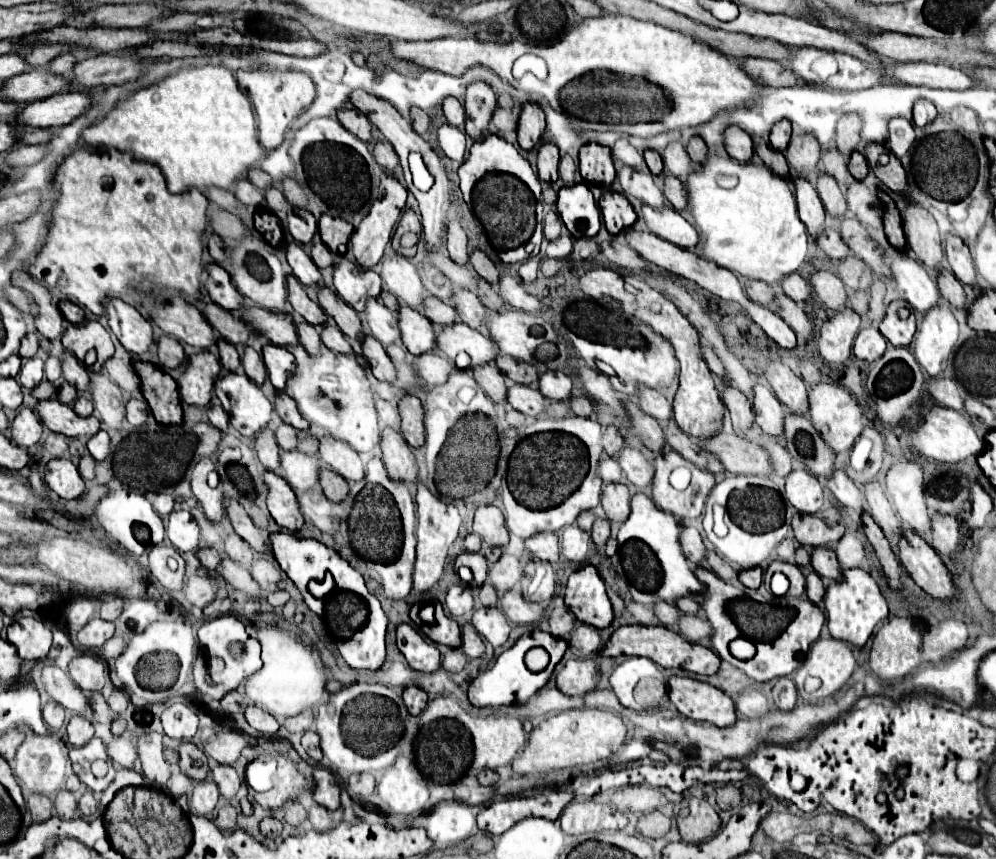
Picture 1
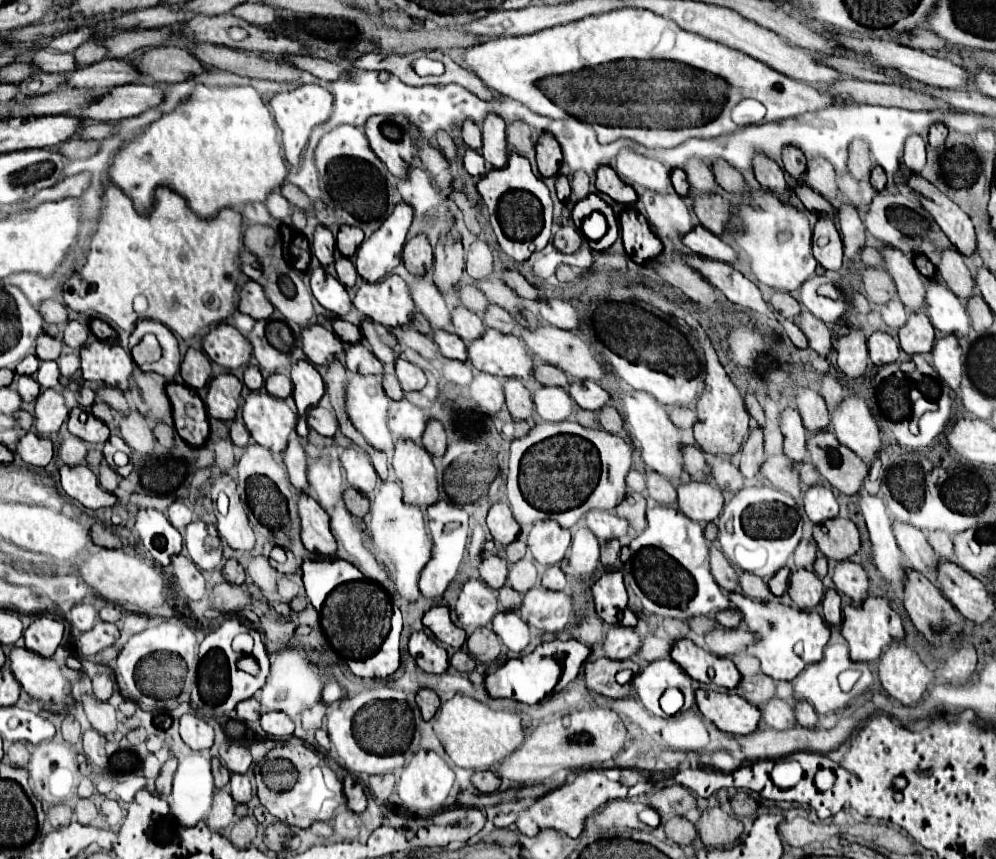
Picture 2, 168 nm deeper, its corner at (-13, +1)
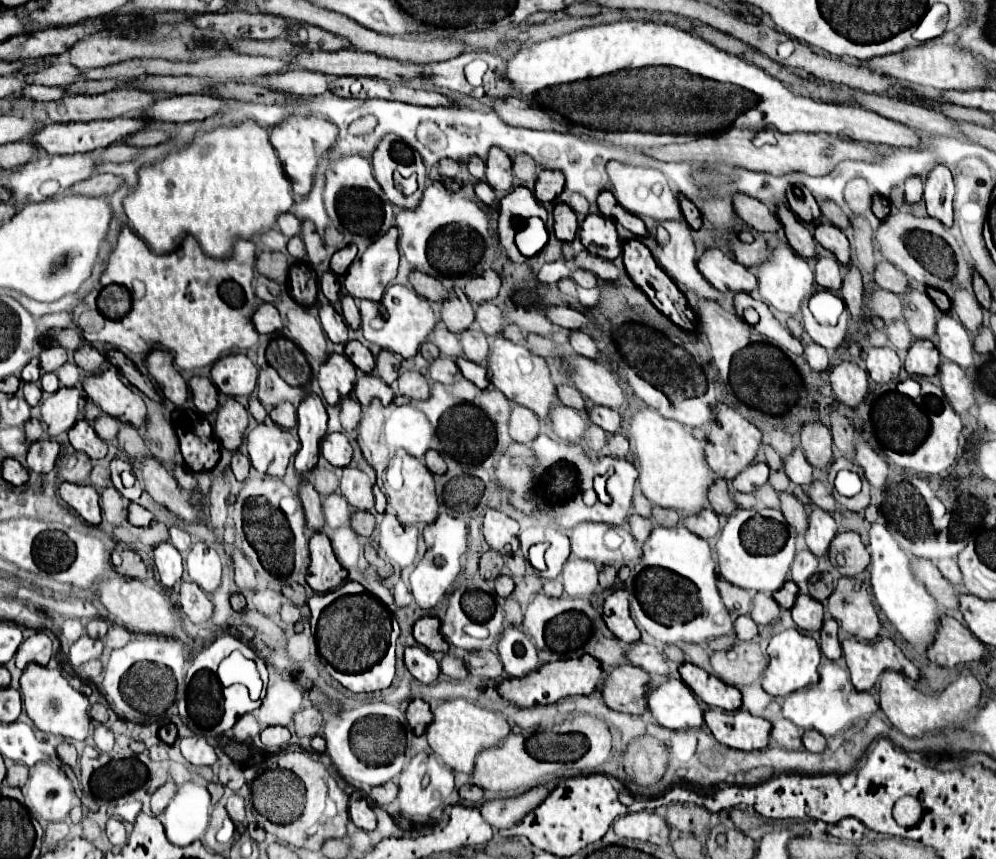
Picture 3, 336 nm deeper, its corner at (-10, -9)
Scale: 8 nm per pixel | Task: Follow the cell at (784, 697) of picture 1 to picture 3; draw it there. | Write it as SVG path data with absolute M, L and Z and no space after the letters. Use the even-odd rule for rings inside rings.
M803 731L803 745L807 751L813 751L813 753L821 753L827 747L825 737L819 735L819 731Z

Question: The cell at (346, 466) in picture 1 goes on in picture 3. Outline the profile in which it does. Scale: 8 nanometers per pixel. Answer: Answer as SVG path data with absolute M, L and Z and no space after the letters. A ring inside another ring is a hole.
M345 467L341 477L341 495L359 511L369 511L375 505L375 497L371 491L369 477L355 467Z

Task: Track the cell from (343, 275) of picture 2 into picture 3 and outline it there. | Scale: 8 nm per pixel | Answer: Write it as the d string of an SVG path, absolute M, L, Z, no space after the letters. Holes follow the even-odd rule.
M341 295L341 313L349 327L353 327L353 329L359 327L359 309L351 295Z

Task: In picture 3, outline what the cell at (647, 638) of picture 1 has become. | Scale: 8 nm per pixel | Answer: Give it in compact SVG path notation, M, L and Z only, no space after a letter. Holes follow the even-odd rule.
M683 663L679 667L679 673L681 673L681 679L687 683L687 687L697 697L701 697L707 705L721 707L725 711L741 707L741 691L733 685L723 683L719 677L709 675L705 669L693 663Z

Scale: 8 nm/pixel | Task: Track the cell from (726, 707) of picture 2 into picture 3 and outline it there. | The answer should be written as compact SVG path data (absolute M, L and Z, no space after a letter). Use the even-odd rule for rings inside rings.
M707 709L705 725L719 743L731 749L753 751L753 749L763 749L769 743L771 723L743 709L735 711Z

